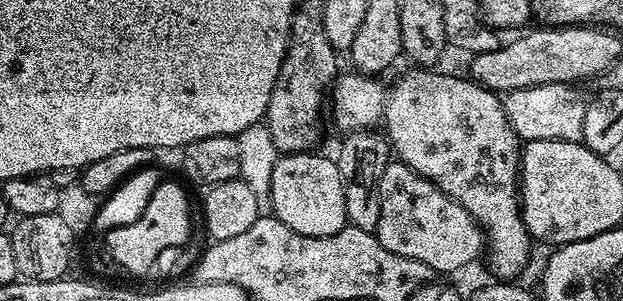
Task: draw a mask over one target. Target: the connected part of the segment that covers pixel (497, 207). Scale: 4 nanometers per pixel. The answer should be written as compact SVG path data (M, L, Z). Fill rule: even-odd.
M409 68L405 75L398 80L392 87L388 87L385 96L385 117L383 119L383 133L389 140L392 153L407 168L411 168L419 176L429 178L431 184L435 184L447 196L451 196L451 200L455 200L477 221L482 234L487 239L487 258L489 254L489 270L493 273L492 277L497 280L513 280L516 274L521 274L525 270L525 265L529 262L529 246L531 247L531 239L527 228L521 219L521 208L519 205L519 167L521 164L521 148L522 139L518 138L517 133L511 128L511 124L505 115L504 101L494 91L486 90L480 86L478 82L470 80L468 77L456 78L453 74L445 74L442 78L433 78L434 71L429 68Z

